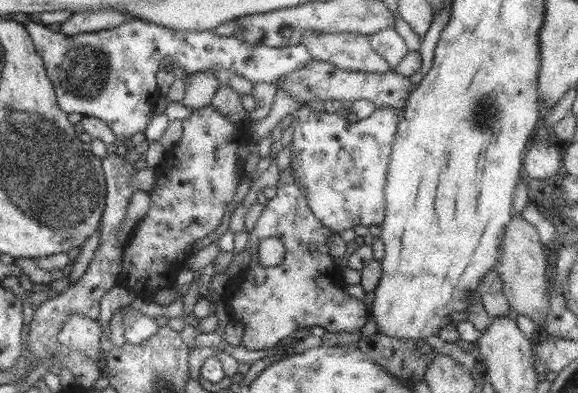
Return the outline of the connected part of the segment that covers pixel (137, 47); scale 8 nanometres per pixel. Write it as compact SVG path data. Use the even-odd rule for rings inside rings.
M138 19L110 30L101 29L73 37L52 32L45 25L32 21L24 26L53 83L59 108L67 114L77 112L102 120L117 138L129 138L147 131L160 96L155 74L166 63L181 68L186 75L219 67L254 83L275 85L287 74L303 70L313 62L311 53L303 44L283 48L263 44L252 46L233 36L217 36L214 31L173 31Z

